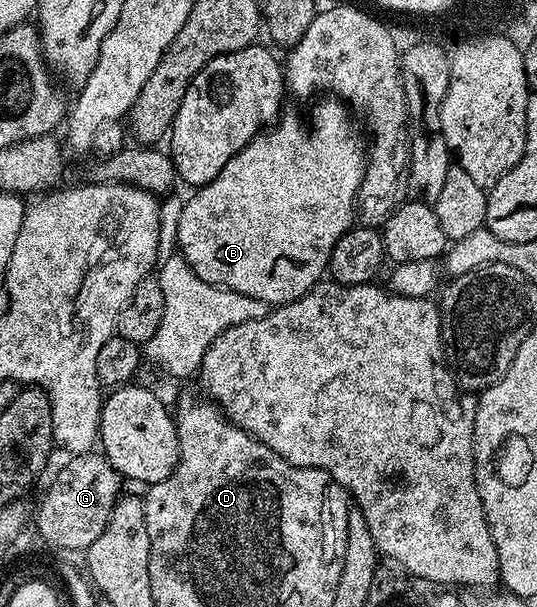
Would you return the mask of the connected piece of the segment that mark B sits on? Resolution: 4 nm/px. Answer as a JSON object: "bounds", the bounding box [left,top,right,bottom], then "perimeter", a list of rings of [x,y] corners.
{"bounds":[176,101,368,307],"perimeter":[[[330,101],[334,102],[319,104],[318,111],[310,118],[310,122],[314,126],[308,127],[307,130],[305,124],[296,115],[289,114],[289,112],[283,113],[277,125],[259,132],[239,154],[232,156],[232,160],[228,160],[228,164],[224,164],[224,168],[220,168],[220,172],[210,183],[197,187],[191,193],[194,195],[187,200],[186,207],[178,214],[178,246],[176,246],[176,250],[192,268],[192,272],[196,272],[196,276],[200,276],[200,280],[213,286],[223,286],[232,292],[240,292],[244,296],[252,296],[252,300],[260,300],[271,307],[296,300],[323,281],[332,256],[332,248],[336,248],[336,240],[340,240],[340,236],[355,225],[356,199],[359,197],[362,181],[366,175],[366,159],[368,157],[367,147],[365,145],[362,147],[361,140],[354,135],[354,130],[350,127],[351,111],[341,101]]]}

